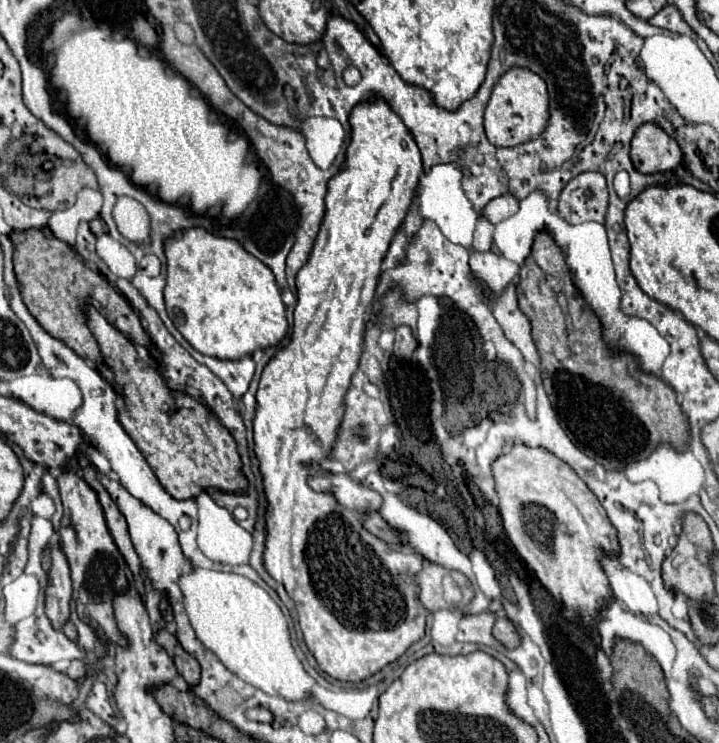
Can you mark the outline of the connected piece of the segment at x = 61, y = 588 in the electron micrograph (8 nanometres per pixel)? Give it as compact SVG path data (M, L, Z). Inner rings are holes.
M60 548L52 550L52 566L48 570L50 586L46 590L46 616L54 628L62 628L70 620L70 600L72 600L72 580L66 556Z

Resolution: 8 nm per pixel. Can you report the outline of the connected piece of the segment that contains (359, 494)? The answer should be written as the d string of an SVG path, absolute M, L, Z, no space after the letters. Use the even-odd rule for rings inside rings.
M326 470L308 476L308 486L316 492L332 494L342 506L356 510L360 514L378 510L382 504L382 496L368 486L354 482L346 472L344 474L330 474Z

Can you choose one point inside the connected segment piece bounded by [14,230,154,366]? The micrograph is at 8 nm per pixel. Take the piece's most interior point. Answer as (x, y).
(48, 270)

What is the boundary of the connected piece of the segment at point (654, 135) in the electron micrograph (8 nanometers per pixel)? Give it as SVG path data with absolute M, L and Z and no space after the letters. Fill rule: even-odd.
M642 124L636 130L630 158L634 168L642 174L670 172L682 164L680 146L656 124Z

